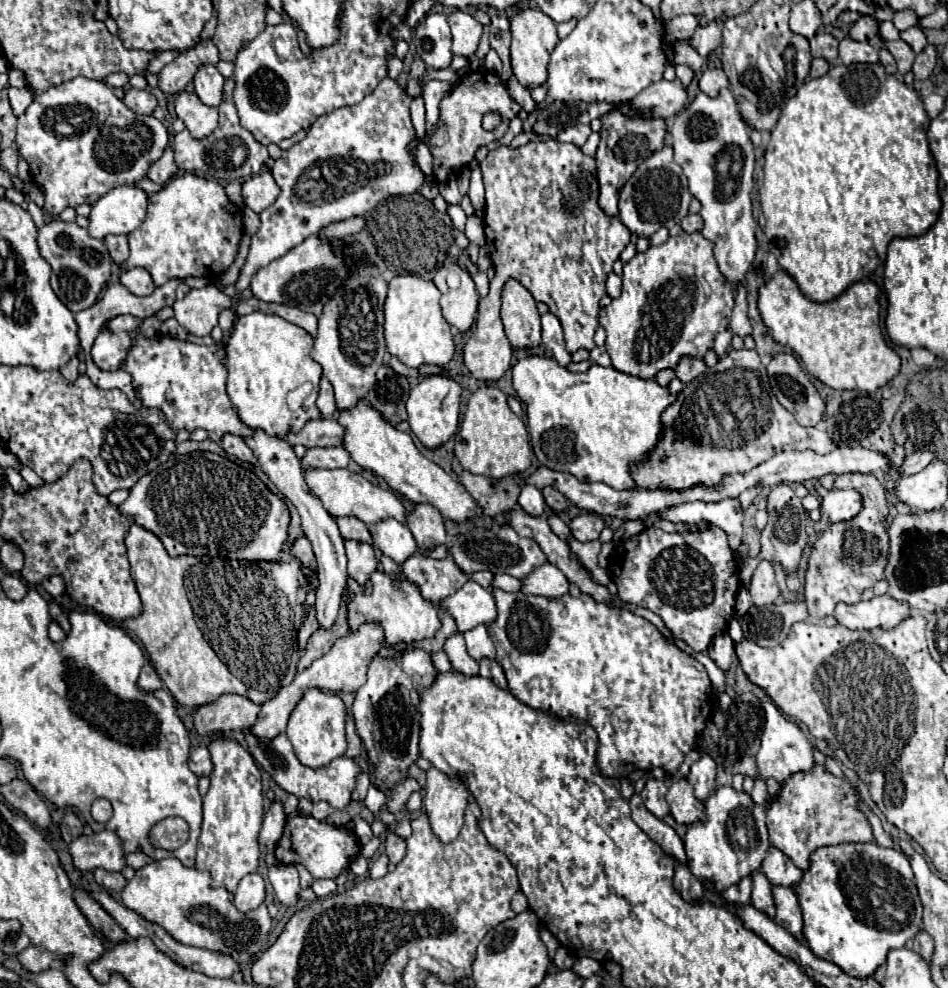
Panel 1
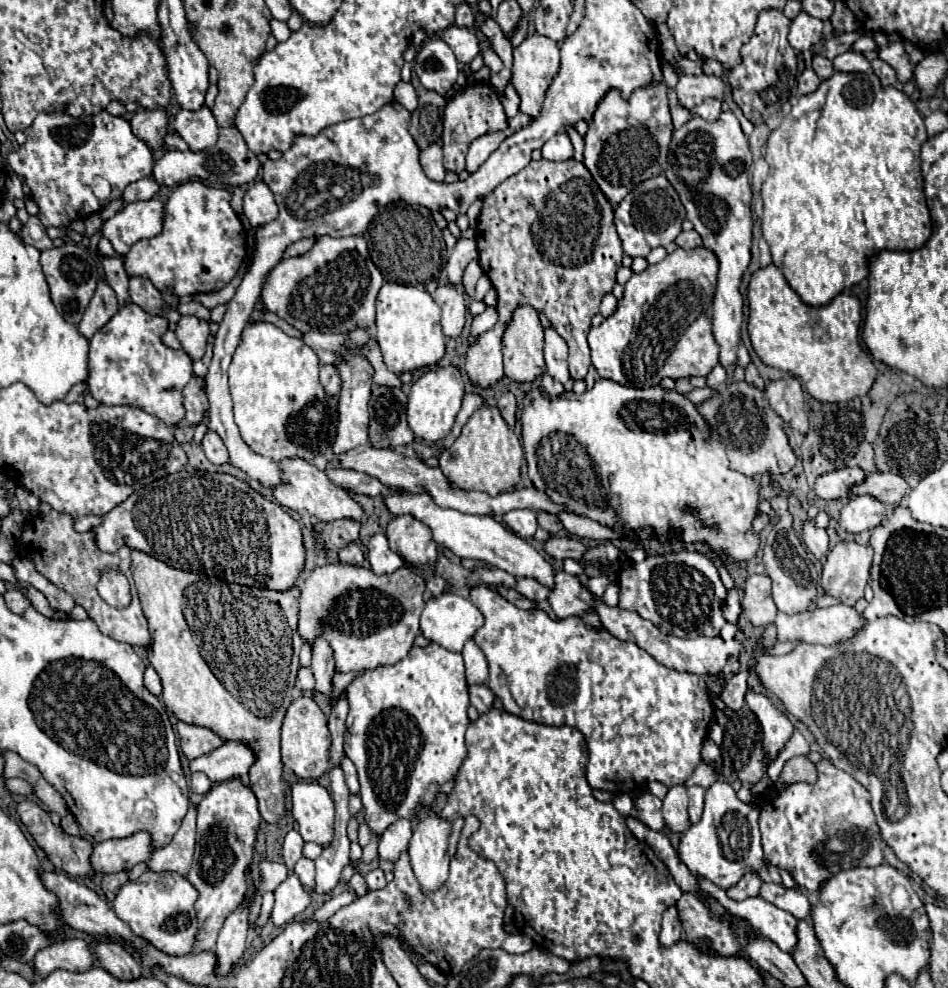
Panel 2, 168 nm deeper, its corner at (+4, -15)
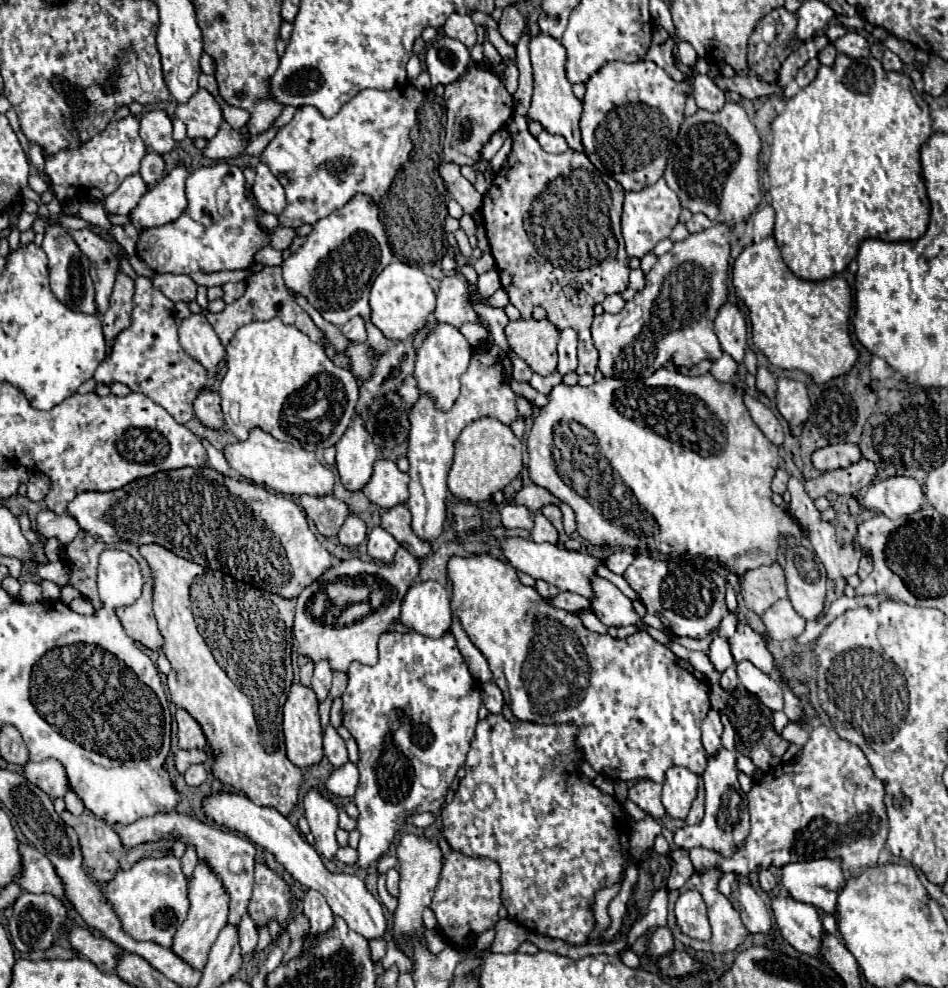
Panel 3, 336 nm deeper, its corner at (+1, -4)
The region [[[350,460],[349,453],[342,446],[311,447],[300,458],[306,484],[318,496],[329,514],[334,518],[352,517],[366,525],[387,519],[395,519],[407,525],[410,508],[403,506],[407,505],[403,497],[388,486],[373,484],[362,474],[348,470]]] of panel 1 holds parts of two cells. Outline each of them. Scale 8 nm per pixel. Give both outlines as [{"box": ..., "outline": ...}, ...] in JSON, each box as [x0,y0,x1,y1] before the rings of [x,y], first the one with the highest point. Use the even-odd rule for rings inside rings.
[{"box":[300,446,351,471],"outline":[[[342,446],[311,447],[300,458],[304,471],[320,469],[346,468],[351,460]]]},{"box":[304,468,410,525],"outline":[[[348,468],[320,469],[304,471],[306,484],[309,489],[318,496],[323,506],[332,517],[352,517],[366,525],[376,524],[381,520],[395,519],[407,525],[410,508],[403,497],[390,489],[390,487],[381,487],[367,480],[362,474],[351,472]]]}]

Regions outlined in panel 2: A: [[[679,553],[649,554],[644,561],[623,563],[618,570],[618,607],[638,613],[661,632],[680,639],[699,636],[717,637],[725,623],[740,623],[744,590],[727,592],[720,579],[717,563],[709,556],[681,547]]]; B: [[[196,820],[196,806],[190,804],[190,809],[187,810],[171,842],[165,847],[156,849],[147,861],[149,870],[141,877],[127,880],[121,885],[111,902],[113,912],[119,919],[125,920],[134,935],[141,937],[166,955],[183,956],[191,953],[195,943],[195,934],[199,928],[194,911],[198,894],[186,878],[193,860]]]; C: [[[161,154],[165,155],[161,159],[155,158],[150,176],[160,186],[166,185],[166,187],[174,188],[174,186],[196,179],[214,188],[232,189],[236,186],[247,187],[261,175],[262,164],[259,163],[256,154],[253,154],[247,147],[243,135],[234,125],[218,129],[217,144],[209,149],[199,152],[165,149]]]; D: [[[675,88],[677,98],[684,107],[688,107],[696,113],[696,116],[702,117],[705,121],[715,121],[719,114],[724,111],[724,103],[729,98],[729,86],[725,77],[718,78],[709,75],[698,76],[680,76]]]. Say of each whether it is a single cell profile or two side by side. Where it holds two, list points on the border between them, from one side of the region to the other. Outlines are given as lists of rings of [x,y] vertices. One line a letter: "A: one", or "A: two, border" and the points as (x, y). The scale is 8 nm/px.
A: two, border (728, 592), (721, 607), (722, 617), (726, 621)
B: two, border (149, 870), (171, 870), (185, 877)
C: one
D: two, border (723, 103), (718, 98), (711, 96), (704, 98), (692, 109)

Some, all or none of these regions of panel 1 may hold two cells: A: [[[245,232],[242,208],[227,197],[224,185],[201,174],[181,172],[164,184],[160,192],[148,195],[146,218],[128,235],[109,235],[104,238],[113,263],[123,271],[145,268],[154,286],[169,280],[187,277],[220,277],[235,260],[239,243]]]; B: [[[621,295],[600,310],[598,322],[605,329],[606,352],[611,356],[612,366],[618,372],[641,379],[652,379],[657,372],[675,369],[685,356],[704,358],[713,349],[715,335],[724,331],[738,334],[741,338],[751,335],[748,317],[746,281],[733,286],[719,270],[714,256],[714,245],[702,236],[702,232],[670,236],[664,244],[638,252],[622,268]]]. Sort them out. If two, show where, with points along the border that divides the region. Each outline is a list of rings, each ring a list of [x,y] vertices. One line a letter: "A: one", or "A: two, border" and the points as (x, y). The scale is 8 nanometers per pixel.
A: two, border (128, 235), (129, 255), (121, 263), (122, 266)
B: two, border (736, 287), (732, 308), (729, 329)

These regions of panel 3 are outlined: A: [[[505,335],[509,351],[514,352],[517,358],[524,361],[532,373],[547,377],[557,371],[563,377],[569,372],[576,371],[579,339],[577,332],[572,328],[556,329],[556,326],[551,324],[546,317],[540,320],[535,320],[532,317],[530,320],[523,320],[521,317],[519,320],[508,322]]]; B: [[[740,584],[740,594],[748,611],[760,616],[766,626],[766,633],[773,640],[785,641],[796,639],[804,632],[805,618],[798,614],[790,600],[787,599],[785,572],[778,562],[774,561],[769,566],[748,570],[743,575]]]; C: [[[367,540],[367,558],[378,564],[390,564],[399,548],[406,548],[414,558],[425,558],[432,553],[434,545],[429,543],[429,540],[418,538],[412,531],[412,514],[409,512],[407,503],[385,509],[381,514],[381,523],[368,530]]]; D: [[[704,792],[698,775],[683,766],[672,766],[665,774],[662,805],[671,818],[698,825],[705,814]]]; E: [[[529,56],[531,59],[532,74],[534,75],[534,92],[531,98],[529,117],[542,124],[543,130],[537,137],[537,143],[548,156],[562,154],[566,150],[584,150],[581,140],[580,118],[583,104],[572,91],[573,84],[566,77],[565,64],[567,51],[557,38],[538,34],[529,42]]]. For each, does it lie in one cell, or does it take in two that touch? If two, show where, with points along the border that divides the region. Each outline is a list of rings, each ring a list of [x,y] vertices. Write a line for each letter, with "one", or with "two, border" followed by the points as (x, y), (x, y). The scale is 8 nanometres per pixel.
A: two, border (559, 329), (556, 343), (557, 370)
B: two, border (786, 599), (778, 599), (760, 616)
C: two, border (378, 525), (390, 535), (401, 547)
D: two, border (700, 782), (691, 802), (685, 821)
E: two, border (543, 129), (553, 134), (559, 134), (569, 148)

